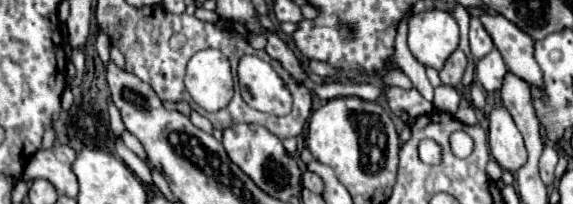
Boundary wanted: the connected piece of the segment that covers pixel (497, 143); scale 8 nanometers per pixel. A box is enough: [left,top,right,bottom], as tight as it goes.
[488,106,528,174]

